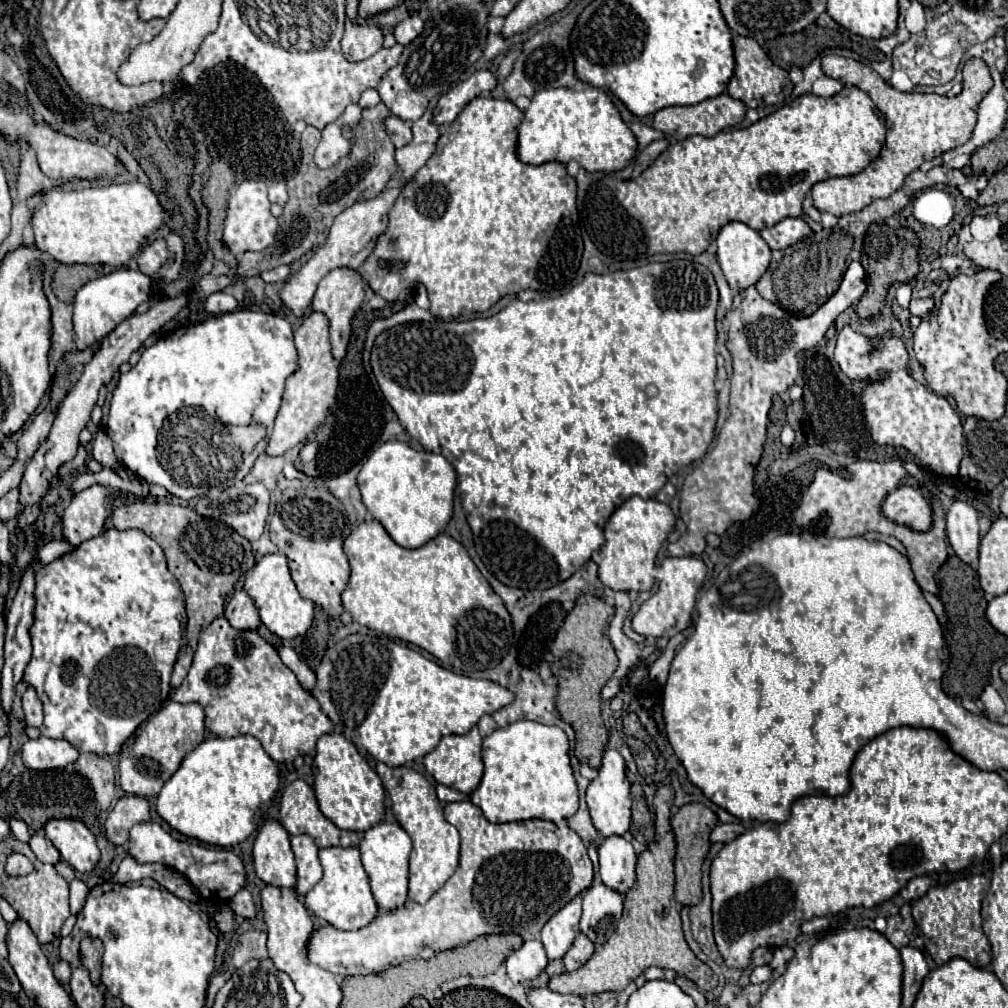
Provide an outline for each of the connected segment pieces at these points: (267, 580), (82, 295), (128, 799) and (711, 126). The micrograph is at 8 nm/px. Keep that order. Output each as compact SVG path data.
M274 553L274 555L264 555L256 567L246 575L246 591L248 595L254 599L258 611L260 611L260 619L262 623L278 637L284 639L292 639L298 635L304 635L314 619L314 603L306 601L300 597L296 583L290 577L290 569L288 569L288 557L284 557L282 553Z
M118 269L110 275L88 281L74 299L74 335L76 347L88 349L96 341L102 341L108 333L112 333L124 319L128 319L140 303L146 303L154 295L154 281L148 275L142 275L134 269Z
M124 795L108 813L108 819L104 823L108 841L114 845L124 845L128 841L130 829L140 821L150 821L148 801L144 797Z
M722 93L718 97L712 97L712 99L704 99L700 101L698 105L690 105L690 107L676 107L676 105L670 105L670 107L664 107L660 109L656 115L654 115L654 129L662 131L662 133L668 133L672 135L674 139L686 139L690 135L704 135L704 137L714 137L716 133L720 133L722 129L728 129L728 127L734 127L738 125L746 115L746 107L742 101L730 97L728 93Z

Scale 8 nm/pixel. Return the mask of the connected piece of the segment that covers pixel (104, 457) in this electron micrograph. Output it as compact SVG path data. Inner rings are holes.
M100 429L96 433L92 453L94 453L94 459L100 461L104 467L118 467L118 459L116 459L114 449L112 449L112 439L106 435L104 429Z

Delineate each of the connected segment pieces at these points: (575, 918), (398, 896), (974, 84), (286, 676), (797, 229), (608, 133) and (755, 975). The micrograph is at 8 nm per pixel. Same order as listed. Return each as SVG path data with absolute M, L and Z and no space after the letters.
M582 895L574 897L564 909L560 909L542 927L542 945L548 959L562 959L572 947L574 939L580 935L580 915L582 915Z
M382 821L364 833L364 839L360 843L362 863L370 877L374 901L384 911L396 911L408 899L408 857L410 857L410 851L412 851L412 841L410 841L408 833L398 823Z
M824 55L821 58L821 67L828 77L866 91L876 103L876 107L884 113L888 125L886 145L882 153L862 173L850 177L832 177L812 187L810 193L814 199L814 207L822 213L834 213L836 217L860 211L874 199L890 197L896 189L900 189L904 179L924 161L931 161L944 151L964 145L972 137L976 125L974 109L978 109L982 97L992 89L990 69L982 59L968 59L964 63L964 89L958 97L952 99L936 93L902 93L894 89L888 81L884 81L874 69L868 69L864 63L840 55Z
M226 617L214 619L200 631L188 677L172 699L200 703L206 711L206 729L218 737L254 735L278 763L292 763L300 755L300 747L302 755L310 755L316 749L316 741L334 731L320 703L280 661L278 651L256 629L232 629Z
M784 219L774 227L768 227L764 231L760 231L762 239L770 245L770 249L786 249L790 245L794 245L796 241L808 237L812 233L812 229L808 227L808 223L804 219Z
M587 83L536 93L518 127L518 157L530 165L548 161L568 163L574 159L590 173L614 173L634 159L636 147L636 137L622 121L610 95L604 89L596 89Z
M762 965L762 967L756 967L756 969L752 971L750 981L752 981L752 983L764 983L764 981L770 979L770 975L772 975L770 965Z

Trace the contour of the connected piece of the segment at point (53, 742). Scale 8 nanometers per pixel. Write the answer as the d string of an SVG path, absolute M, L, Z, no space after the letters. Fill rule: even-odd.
M28 739L22 747L22 761L28 769L58 769L74 763L80 751L64 739Z

